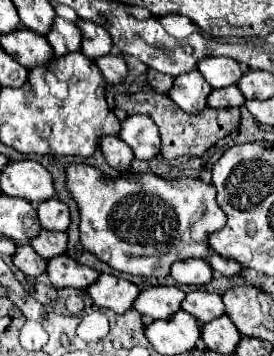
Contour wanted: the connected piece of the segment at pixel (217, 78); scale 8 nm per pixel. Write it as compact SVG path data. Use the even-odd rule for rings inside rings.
M204 57L198 61L196 69L212 85L212 89L236 85L236 81L242 77L240 65L228 57Z

